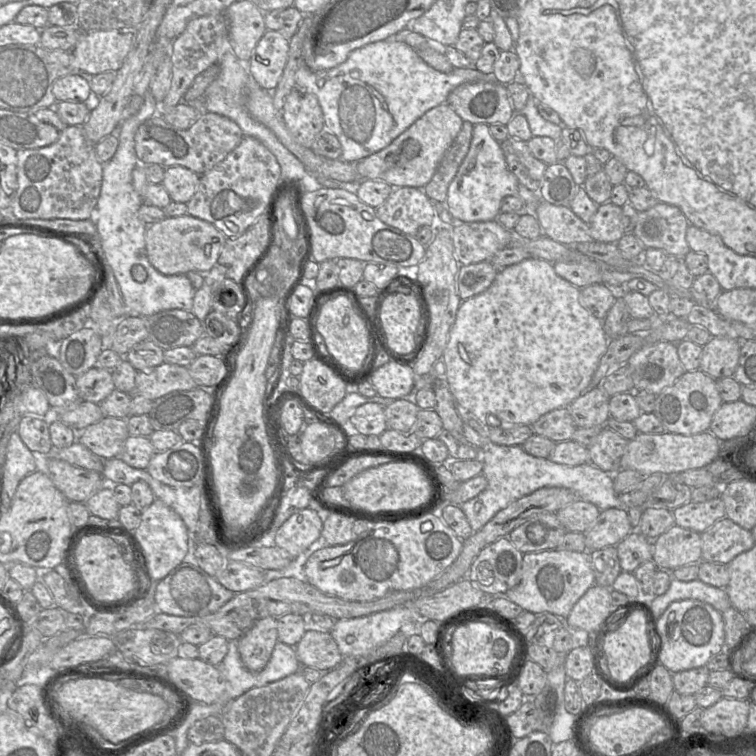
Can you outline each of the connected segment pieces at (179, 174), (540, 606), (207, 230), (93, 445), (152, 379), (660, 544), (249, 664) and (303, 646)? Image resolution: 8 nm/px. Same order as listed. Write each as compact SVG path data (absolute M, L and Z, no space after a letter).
M171 166L165 169L162 185L174 202L188 203L194 196L200 175L182 167Z
M544 550L523 554L521 581L505 594L524 611L534 614L551 613L565 620L577 601L595 584L590 552Z
M189 214L166 217L146 228L146 251L150 263L161 274L186 275L190 271L209 272L218 261L226 237L213 224Z
M102 417L78 432L77 441L104 460L118 457L129 437L127 419Z
M162 363L152 369L138 371L135 392L156 400L172 391L192 390L198 387L186 366Z
M676 524L652 541L653 563L669 572L699 563L701 552L701 534Z
M266 617L254 623L238 640L243 665L251 672L261 671L268 663L277 638L277 618Z
M308 630L294 647L303 667L328 672L342 661L342 655L330 632Z

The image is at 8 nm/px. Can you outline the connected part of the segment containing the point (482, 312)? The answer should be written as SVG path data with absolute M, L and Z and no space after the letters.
M529 258L500 270L488 289L471 298L462 300L442 354L442 375L448 382L450 392L457 406L471 412L485 426L489 428L514 427L517 425L531 426L542 415L554 409L568 407L591 387L593 375L601 357L607 350L609 340L604 330L603 320L592 315L582 305L580 289L560 277L555 272L552 263L538 258Z

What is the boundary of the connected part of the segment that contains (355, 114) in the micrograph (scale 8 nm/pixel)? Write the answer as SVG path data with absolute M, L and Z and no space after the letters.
M393 39L377 41L365 45L361 48L358 48L352 51L348 56L348 58L343 63L329 70L313 71L309 69L306 65L302 64L302 66L297 70L295 74L296 88L306 89L308 92L314 94L317 97L324 114L326 130L330 131L338 138L342 146L341 158L349 163L356 163L386 148L398 136L400 136L404 131L406 131L413 123L415 123L420 117L422 117L427 111L438 105L446 103L449 94L461 84L490 81L490 80L494 80L493 75L485 75L484 73L480 72L476 68L468 68L468 69L454 68L450 73L439 72L434 68L430 67L427 63L425 63L418 56L418 54L412 47L410 47L404 42L396 41Z

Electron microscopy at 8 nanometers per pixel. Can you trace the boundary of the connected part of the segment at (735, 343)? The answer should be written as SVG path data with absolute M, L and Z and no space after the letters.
M712 337L702 346L699 370L715 380L733 377L740 347L741 341L736 337Z

